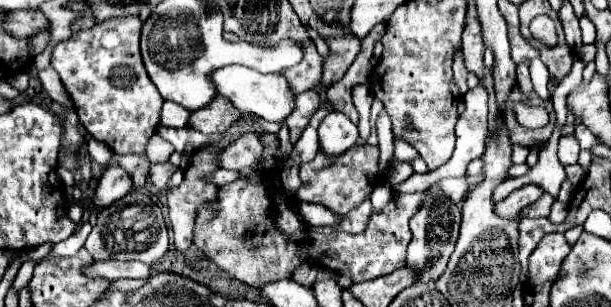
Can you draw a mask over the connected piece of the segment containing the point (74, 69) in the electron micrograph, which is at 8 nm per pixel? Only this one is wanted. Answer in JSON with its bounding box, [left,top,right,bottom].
[52,16,164,154]

